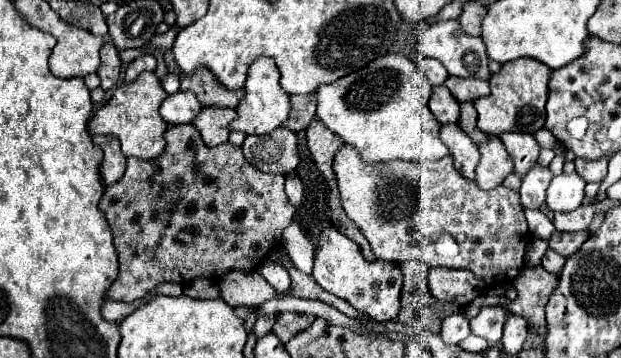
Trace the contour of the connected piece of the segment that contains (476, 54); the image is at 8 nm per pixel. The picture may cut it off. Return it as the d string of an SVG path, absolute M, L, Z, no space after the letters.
M456 19L454 21L438 21L438 23L430 25L422 33L418 47L420 47L424 57L438 59L452 77L460 77L460 79L474 77L474 79L484 79L484 81L490 79L488 55L486 55L486 47L484 47L482 39L480 37L470 37L470 35L462 33L462 29L460 29Z

